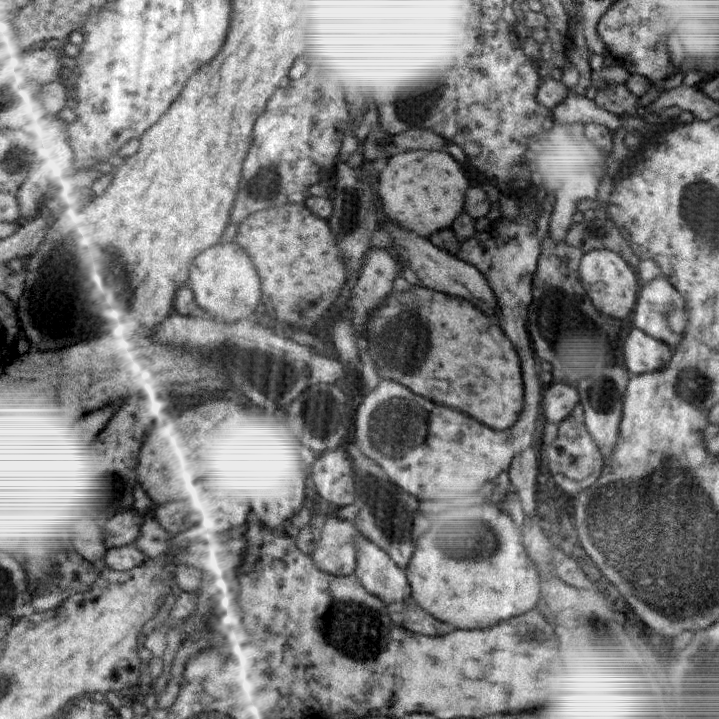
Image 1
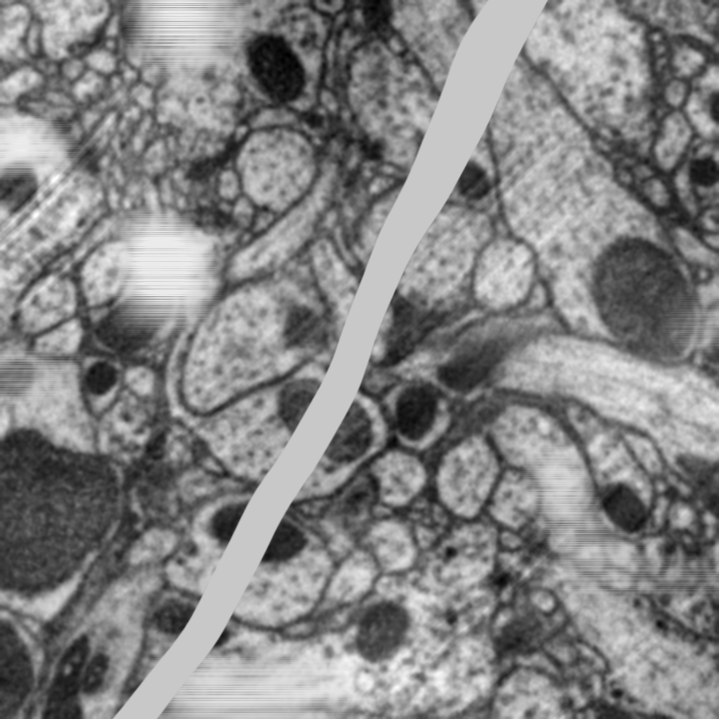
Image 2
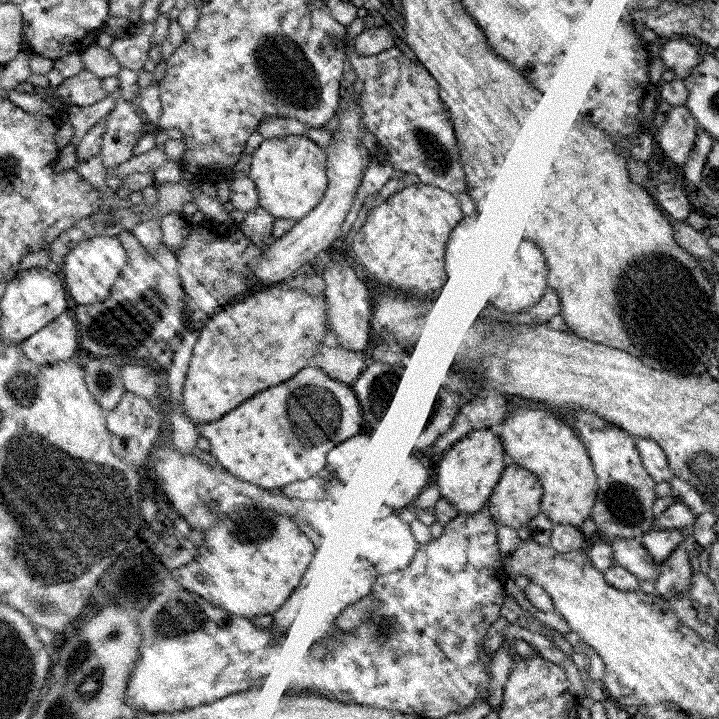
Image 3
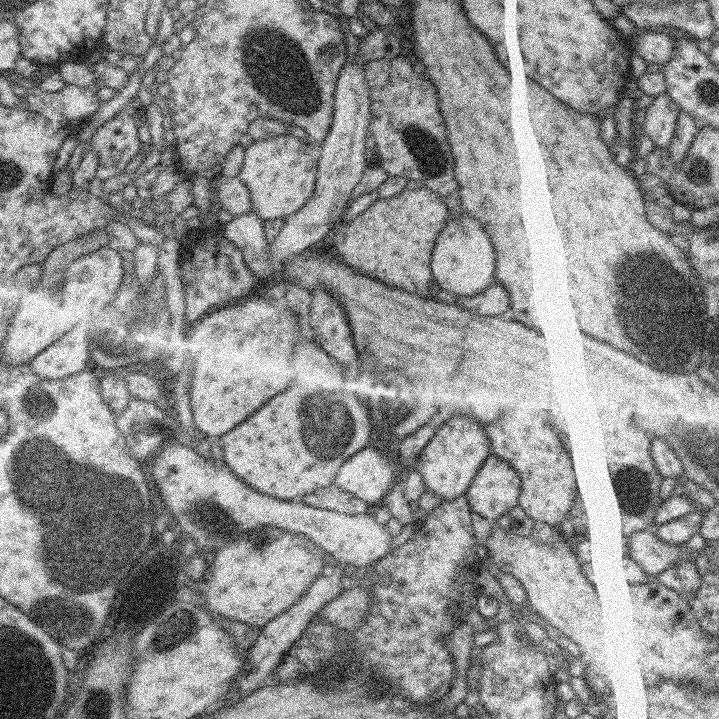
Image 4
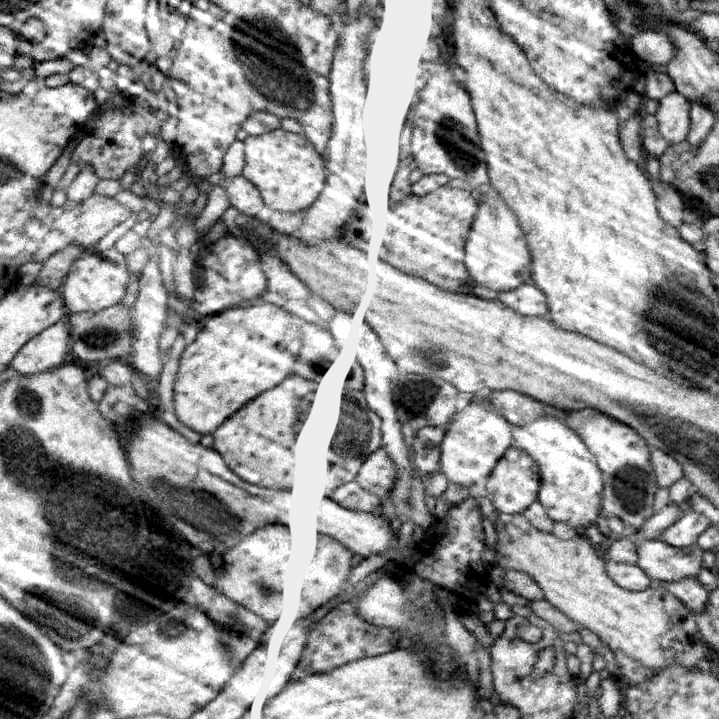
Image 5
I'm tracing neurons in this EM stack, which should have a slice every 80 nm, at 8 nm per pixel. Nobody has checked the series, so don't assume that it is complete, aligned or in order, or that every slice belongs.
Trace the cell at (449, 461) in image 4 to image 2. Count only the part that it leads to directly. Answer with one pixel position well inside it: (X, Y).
(465, 476)

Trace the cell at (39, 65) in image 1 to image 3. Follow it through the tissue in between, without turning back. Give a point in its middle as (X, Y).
(679, 56)

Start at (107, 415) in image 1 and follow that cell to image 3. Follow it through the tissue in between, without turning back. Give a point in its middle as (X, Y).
(654, 460)

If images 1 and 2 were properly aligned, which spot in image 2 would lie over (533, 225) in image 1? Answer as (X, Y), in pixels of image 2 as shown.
(175, 209)

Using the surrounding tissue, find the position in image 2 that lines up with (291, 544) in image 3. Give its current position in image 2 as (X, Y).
(318, 558)

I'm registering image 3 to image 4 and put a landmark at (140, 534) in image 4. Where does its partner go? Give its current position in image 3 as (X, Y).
(132, 524)

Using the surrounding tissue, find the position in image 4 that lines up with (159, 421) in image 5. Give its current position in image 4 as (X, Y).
(176, 428)

